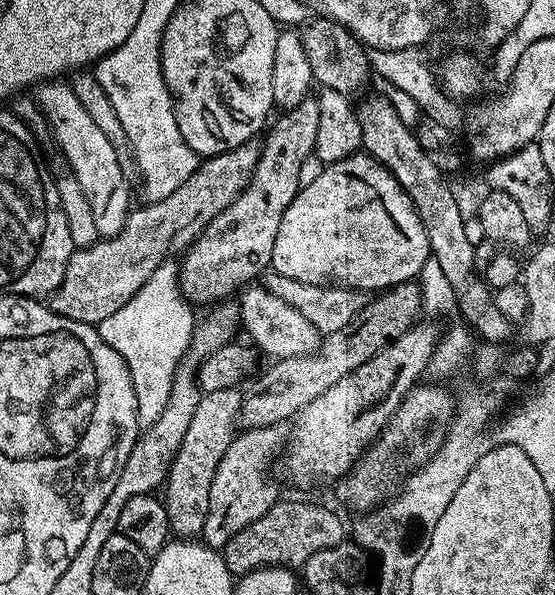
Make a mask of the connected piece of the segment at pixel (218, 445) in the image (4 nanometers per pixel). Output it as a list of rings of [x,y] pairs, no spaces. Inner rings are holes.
[[[236,388],[200,395],[200,403],[198,408],[194,408],[194,416],[190,420],[190,428],[186,428],[186,436],[182,436],[180,450],[168,466],[168,477],[162,486],[162,501],[168,517],[168,529],[177,539],[196,540],[203,535],[206,508],[210,508],[210,484],[214,484],[214,472],[218,472],[218,460],[222,460],[226,448],[230,448],[232,439],[237,433],[243,399],[244,394]]]

